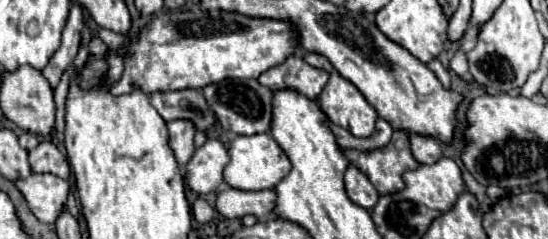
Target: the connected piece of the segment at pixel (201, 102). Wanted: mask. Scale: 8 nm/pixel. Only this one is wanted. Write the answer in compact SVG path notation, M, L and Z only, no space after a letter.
M197 89L181 91L157 91L149 95L151 105L165 121L173 119L191 119L195 127L207 131L215 123L215 115L209 109L205 97Z

